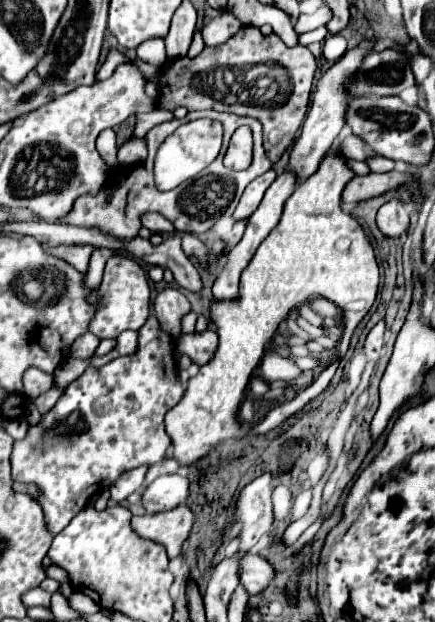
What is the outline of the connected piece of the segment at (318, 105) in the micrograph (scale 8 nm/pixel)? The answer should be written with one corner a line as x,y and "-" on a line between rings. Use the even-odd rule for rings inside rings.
371,40
369,42
363,42
359,44
357,48
349,50
343,54
341,60
337,60
325,74
323,82
321,82
321,88
317,90
317,94
313,96
313,106
311,106
311,112
309,112
309,118
305,120
303,124
303,134
301,138
295,142
295,146
291,148
291,154
289,154
289,162
285,166
285,172
291,172
295,174
295,184
299,186
301,182
305,182
313,172
317,172
321,160
325,158
325,154
331,150
331,146
335,144
341,128
345,126
345,110
347,110
347,102
351,100
351,96
343,90
343,82
353,74
353,70
359,68
363,56
369,52
369,46
371,46

